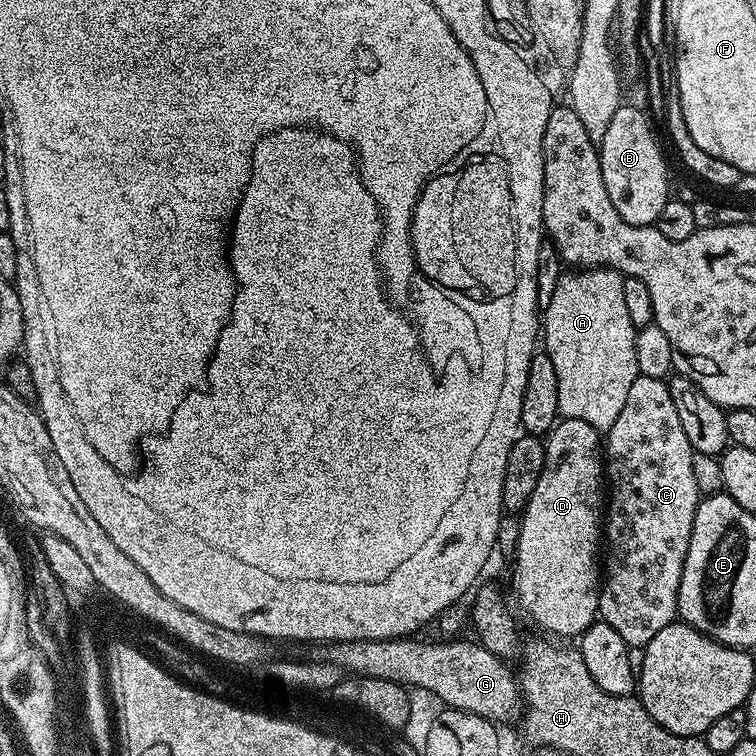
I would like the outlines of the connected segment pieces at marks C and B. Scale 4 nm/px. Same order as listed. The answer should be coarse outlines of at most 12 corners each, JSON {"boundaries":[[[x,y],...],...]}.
{"boundaries":[[[663,379],[606,434],[599,619],[643,648],[677,619],[701,502]],[[625,103],[598,141],[602,182],[631,224],[670,197],[647,114]]]}

